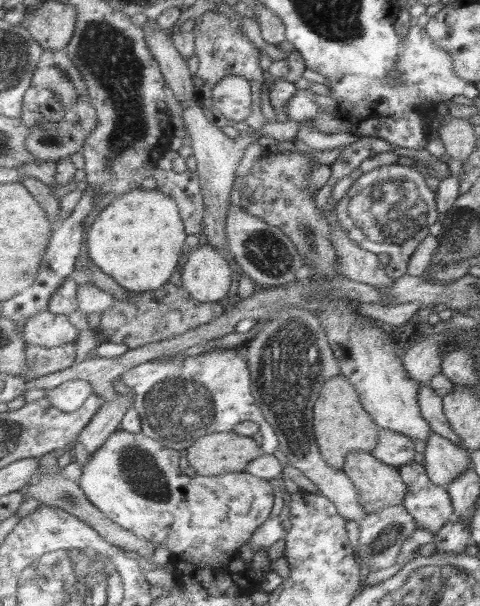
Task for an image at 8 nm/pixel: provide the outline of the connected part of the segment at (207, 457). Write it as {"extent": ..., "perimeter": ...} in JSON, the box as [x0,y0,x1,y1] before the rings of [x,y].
{"extent":[188,432,263,476],"perimeter":[[[231,432],[211,433],[199,437],[188,448],[188,464],[198,475],[215,476],[243,472],[255,458],[263,455],[251,436]]]}

